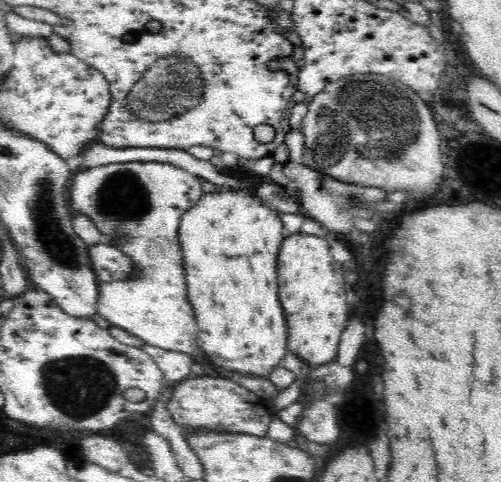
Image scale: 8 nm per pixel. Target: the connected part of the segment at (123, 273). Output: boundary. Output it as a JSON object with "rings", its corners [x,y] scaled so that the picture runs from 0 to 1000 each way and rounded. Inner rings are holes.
{"rings":[[[192,506],[178,510],[176,521],[198,585],[251,581],[269,566],[267,541],[224,508]]]}

